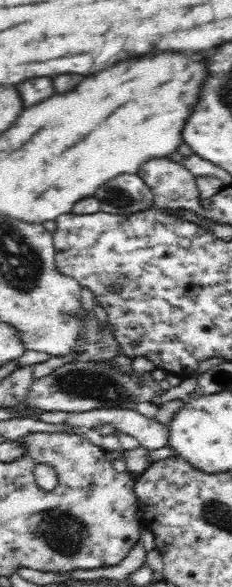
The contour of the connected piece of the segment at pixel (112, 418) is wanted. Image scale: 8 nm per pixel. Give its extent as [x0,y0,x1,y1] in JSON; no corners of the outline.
[31,409,169,451]

